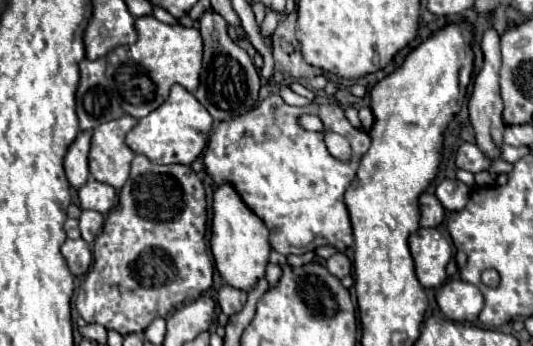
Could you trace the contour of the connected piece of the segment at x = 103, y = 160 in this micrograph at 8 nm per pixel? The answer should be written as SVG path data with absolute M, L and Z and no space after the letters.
M124 114L112 122L94 128L88 156L90 176L94 180L110 184L116 190L120 190L122 184L128 180L134 152L128 148L124 138L130 132L130 128L134 128L134 124L136 118Z

